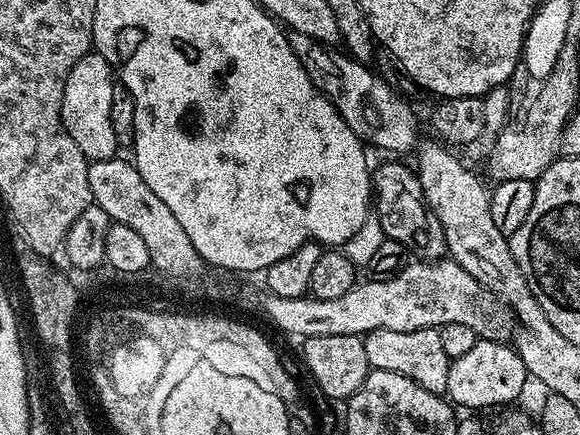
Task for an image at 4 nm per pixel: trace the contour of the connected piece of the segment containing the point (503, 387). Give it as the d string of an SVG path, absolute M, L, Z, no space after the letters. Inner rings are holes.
M478 340L475 348L471 348L471 352L452 359L449 364L449 375L447 376L447 398L450 403L456 404L458 407L466 406L466 411L477 412L473 410L481 410L484 406L501 406L497 408L505 408L513 402L525 390L525 378L527 379L527 371L523 360L517 355L512 345L503 342L490 342L488 340Z

